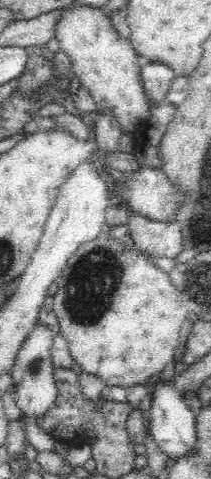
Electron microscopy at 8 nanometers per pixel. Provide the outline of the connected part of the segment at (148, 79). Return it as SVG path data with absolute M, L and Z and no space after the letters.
M139 56L140 74L145 94L149 98L150 105L157 106L165 102L167 92L176 76L169 65L161 62L153 62L145 56Z

